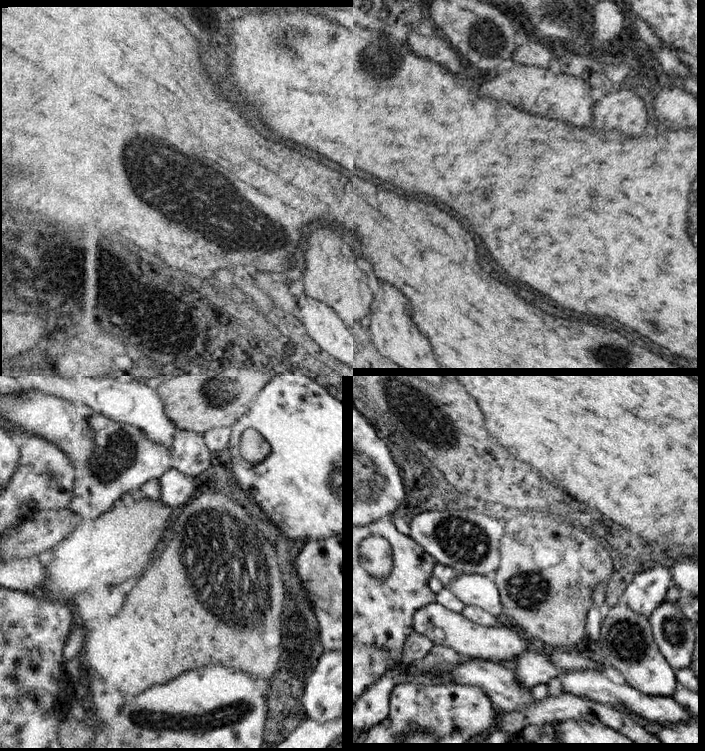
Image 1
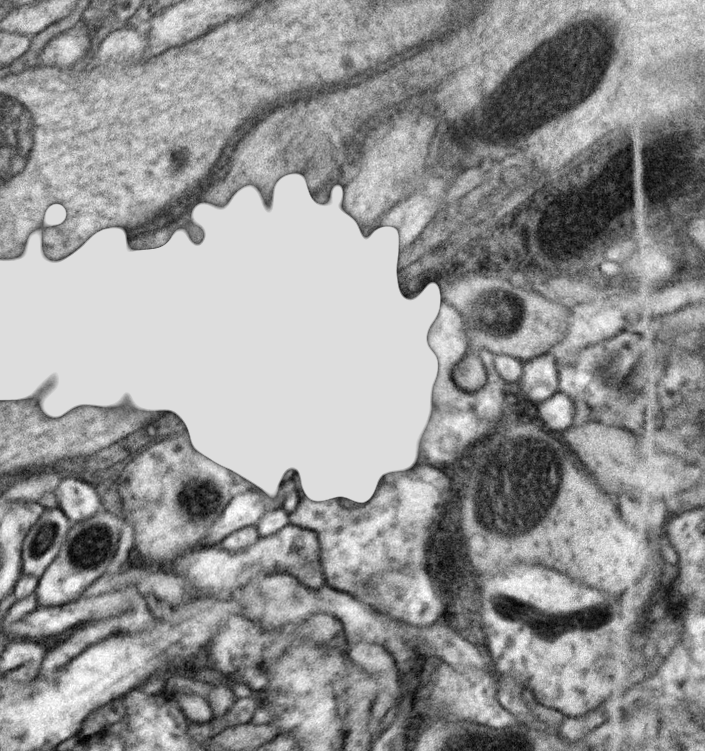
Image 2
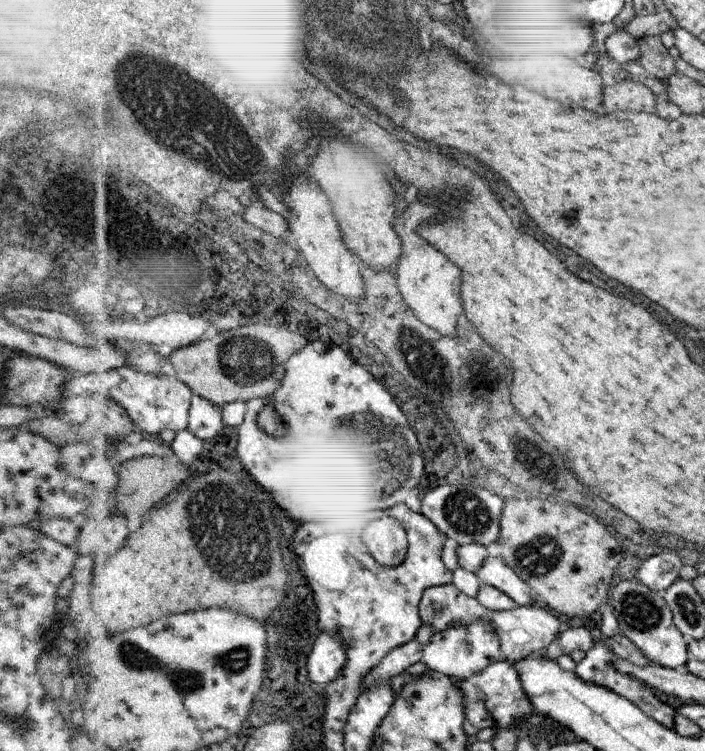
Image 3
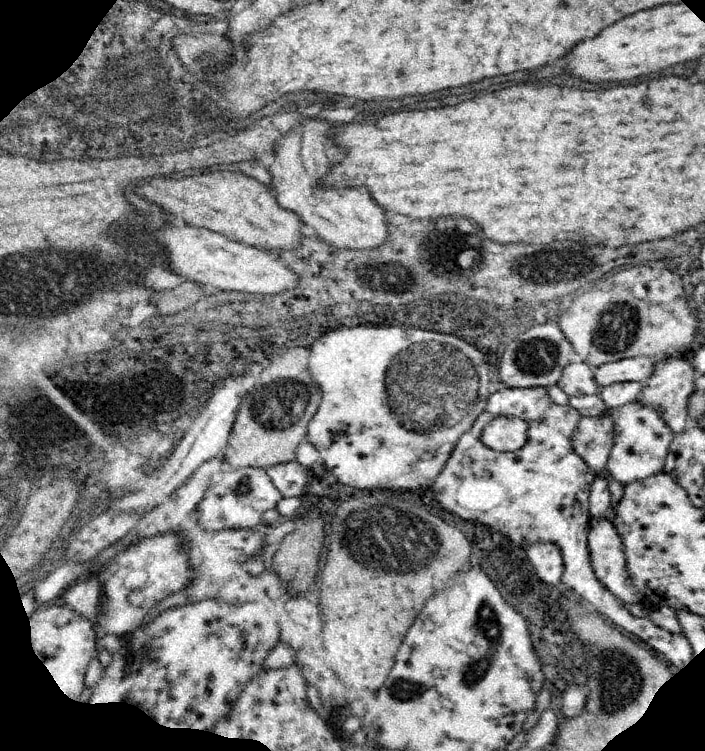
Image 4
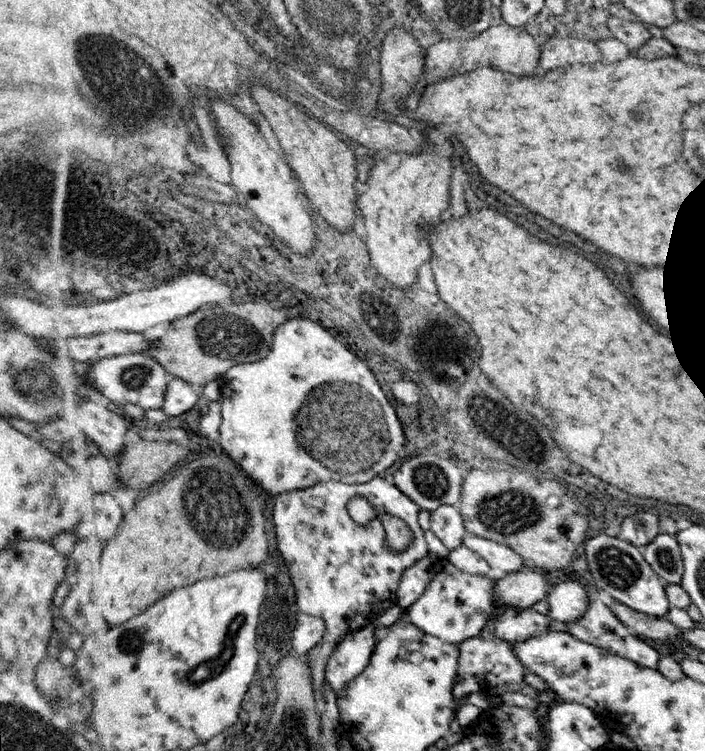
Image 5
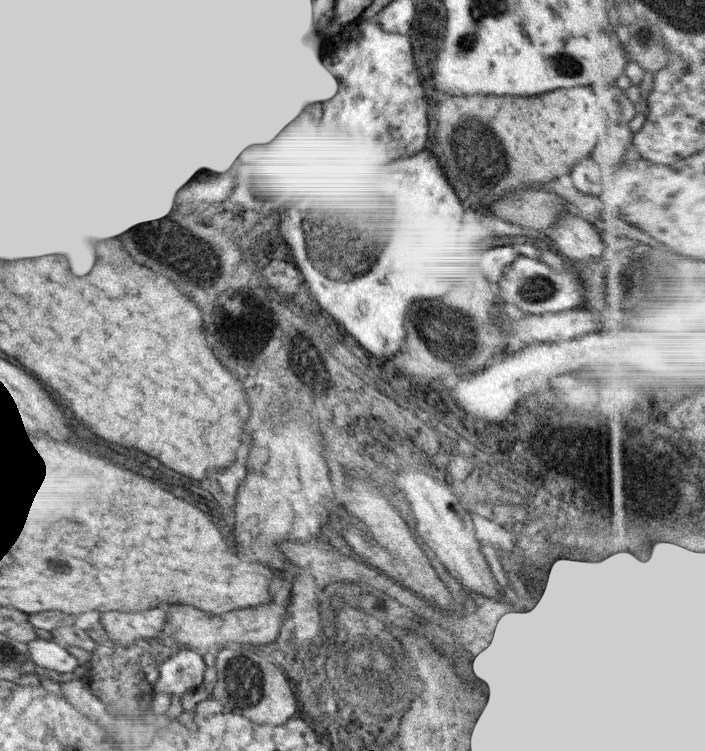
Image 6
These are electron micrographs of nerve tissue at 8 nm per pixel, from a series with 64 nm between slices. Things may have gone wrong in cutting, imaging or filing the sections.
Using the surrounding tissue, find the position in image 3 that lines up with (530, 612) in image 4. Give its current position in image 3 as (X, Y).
(275, 685)

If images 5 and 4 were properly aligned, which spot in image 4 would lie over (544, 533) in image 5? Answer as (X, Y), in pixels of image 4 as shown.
(653, 319)

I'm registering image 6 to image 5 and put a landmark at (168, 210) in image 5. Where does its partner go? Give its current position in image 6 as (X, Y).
(524, 484)

